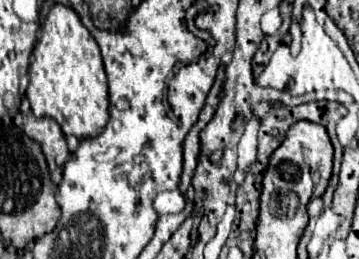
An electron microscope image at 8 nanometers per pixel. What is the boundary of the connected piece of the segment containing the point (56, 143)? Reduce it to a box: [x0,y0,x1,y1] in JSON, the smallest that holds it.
[24,113,68,171]

